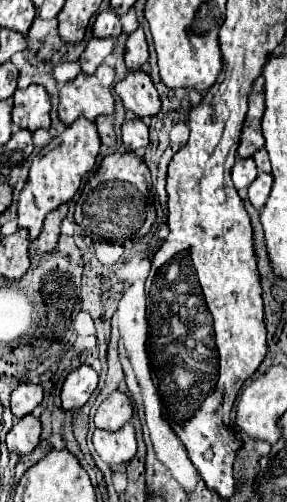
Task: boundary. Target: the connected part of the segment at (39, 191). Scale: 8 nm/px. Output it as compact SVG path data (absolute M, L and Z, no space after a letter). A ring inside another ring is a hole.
M79 118L75 120L63 134L55 136L41 152L33 158L29 178L19 196L19 228L29 230L29 240L35 240L41 232L45 216L57 206L69 202L81 186L83 174L87 174L95 166L95 158L99 154L99 134L95 130L95 122Z

